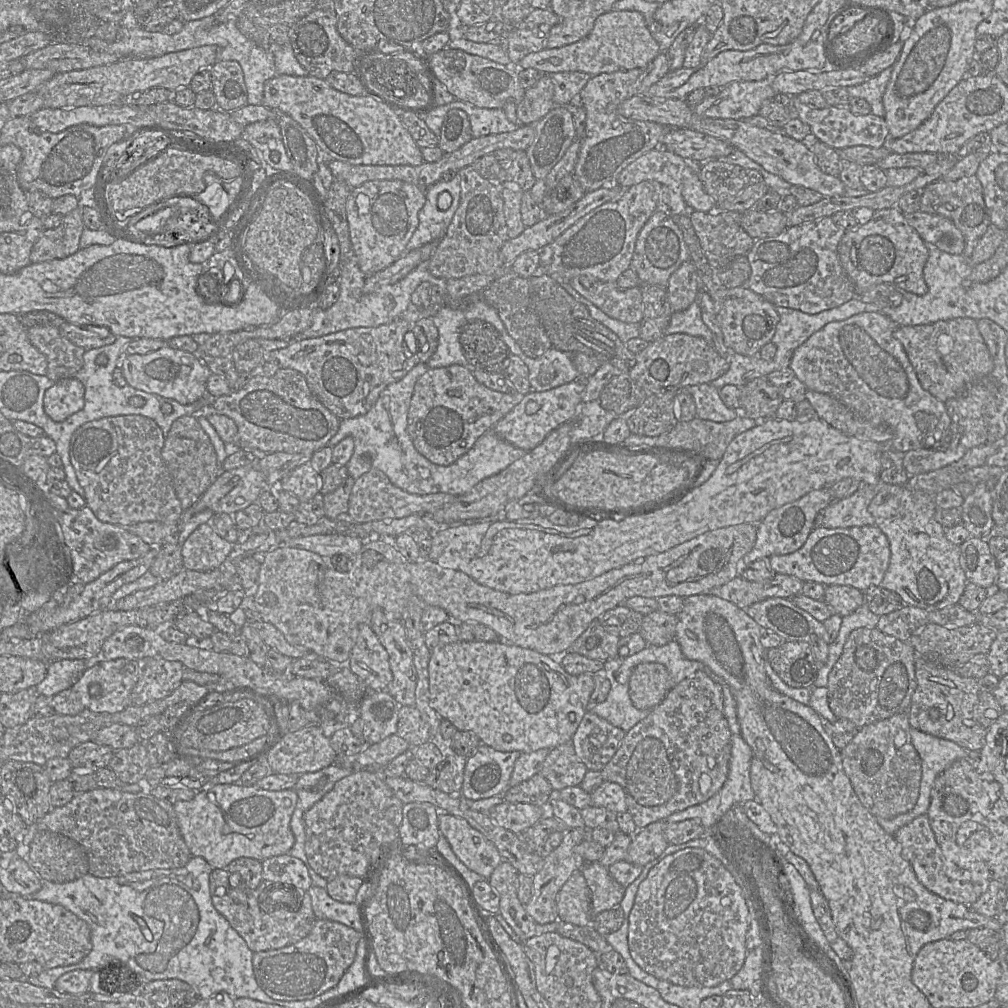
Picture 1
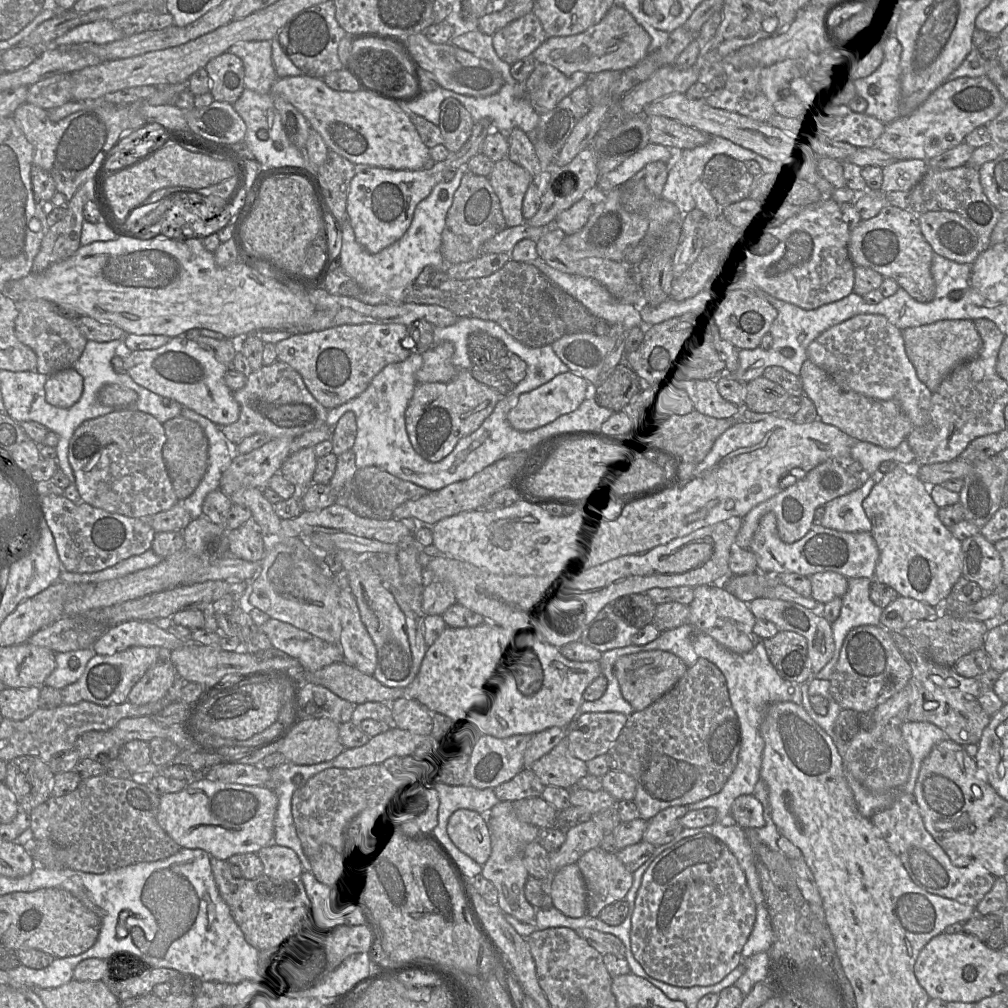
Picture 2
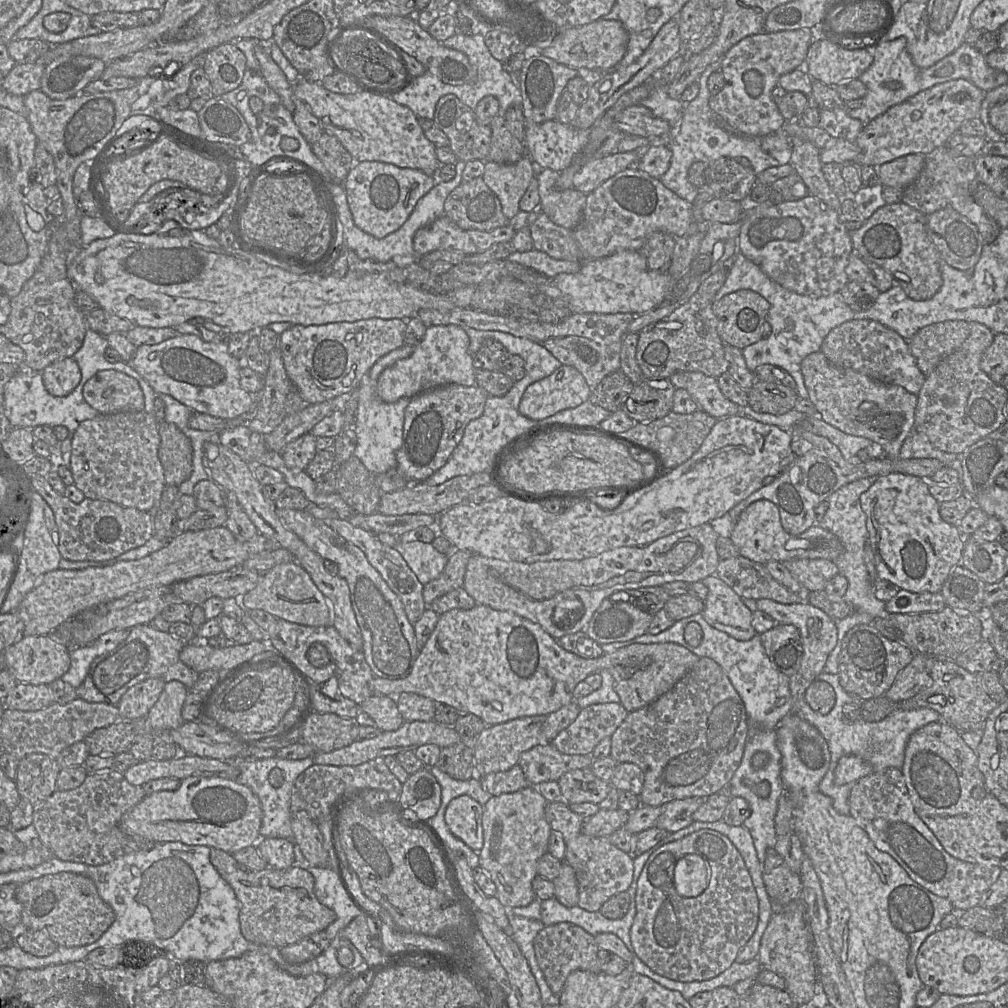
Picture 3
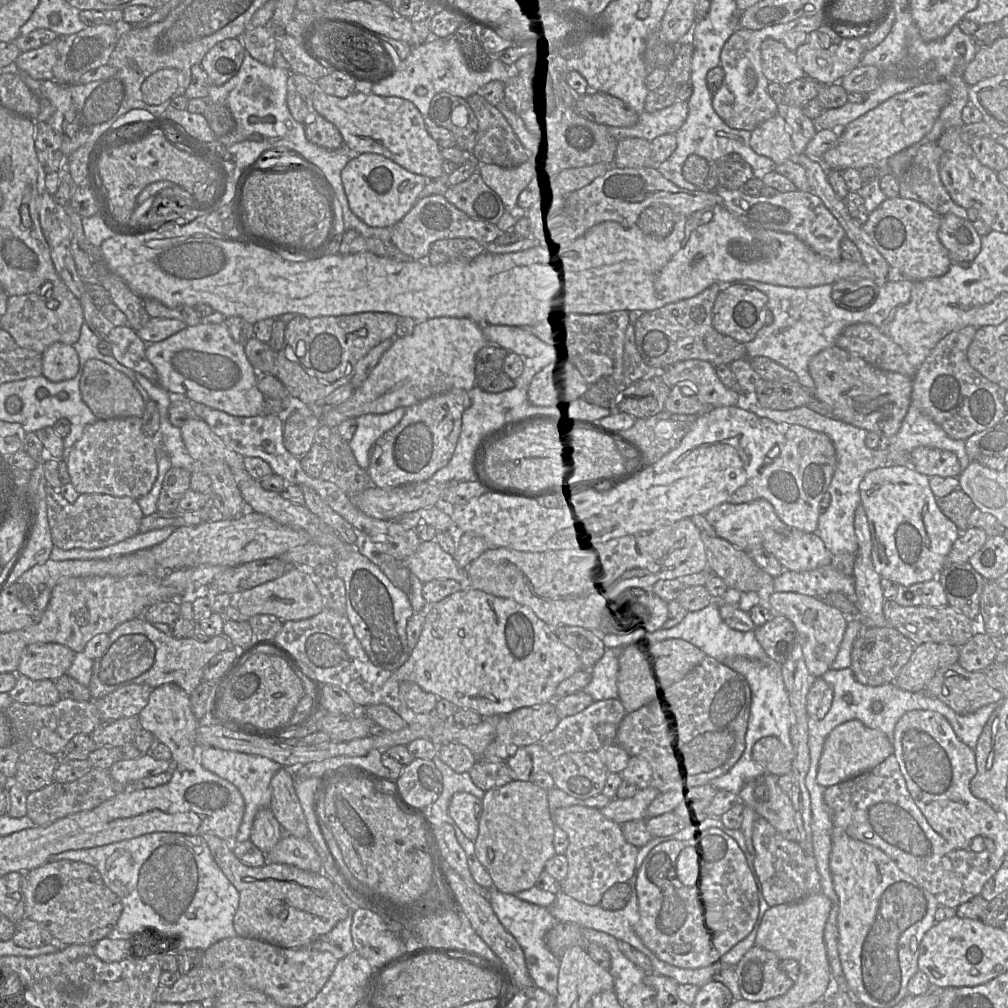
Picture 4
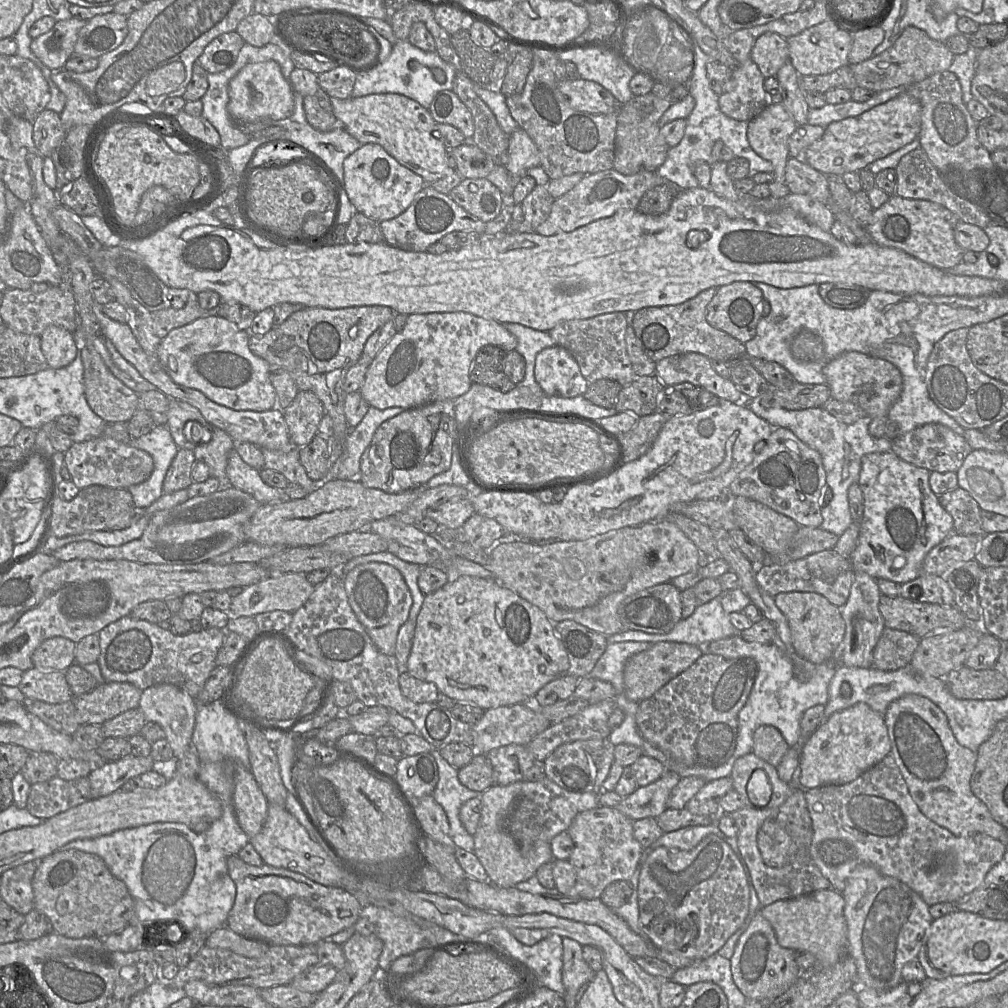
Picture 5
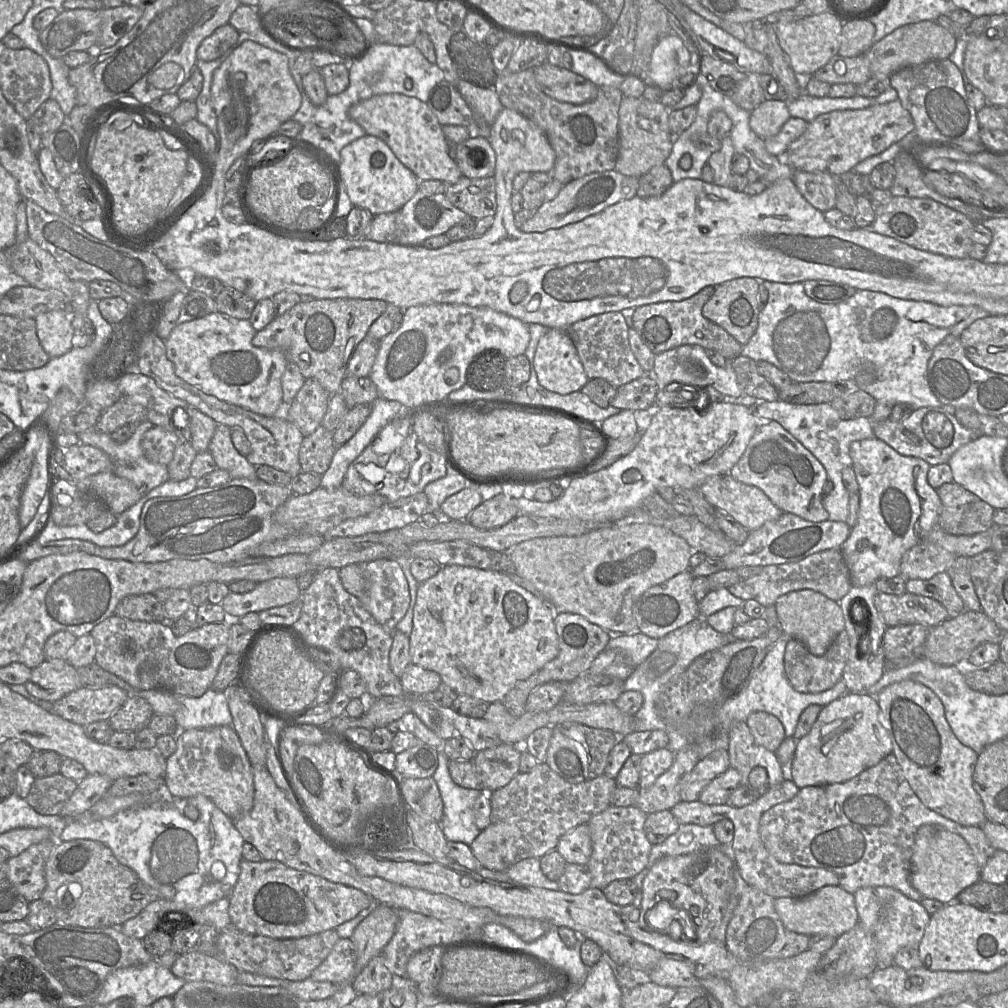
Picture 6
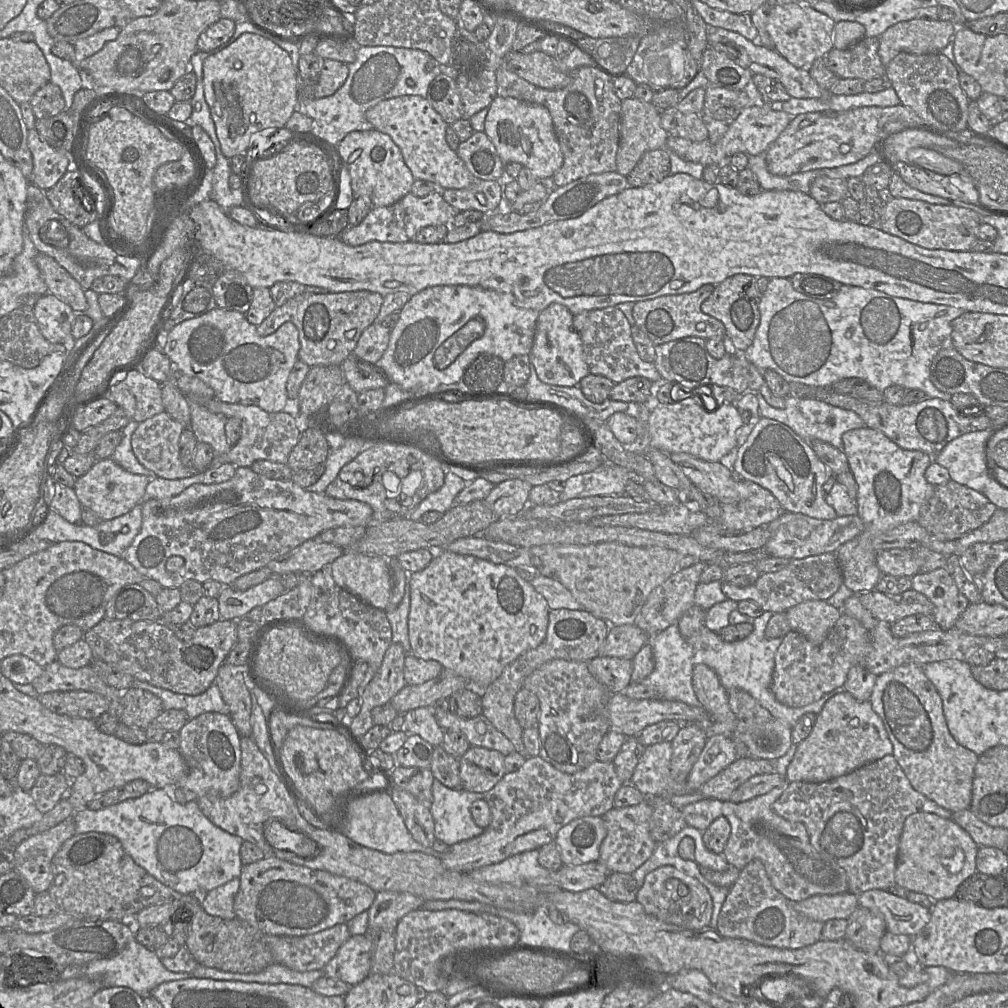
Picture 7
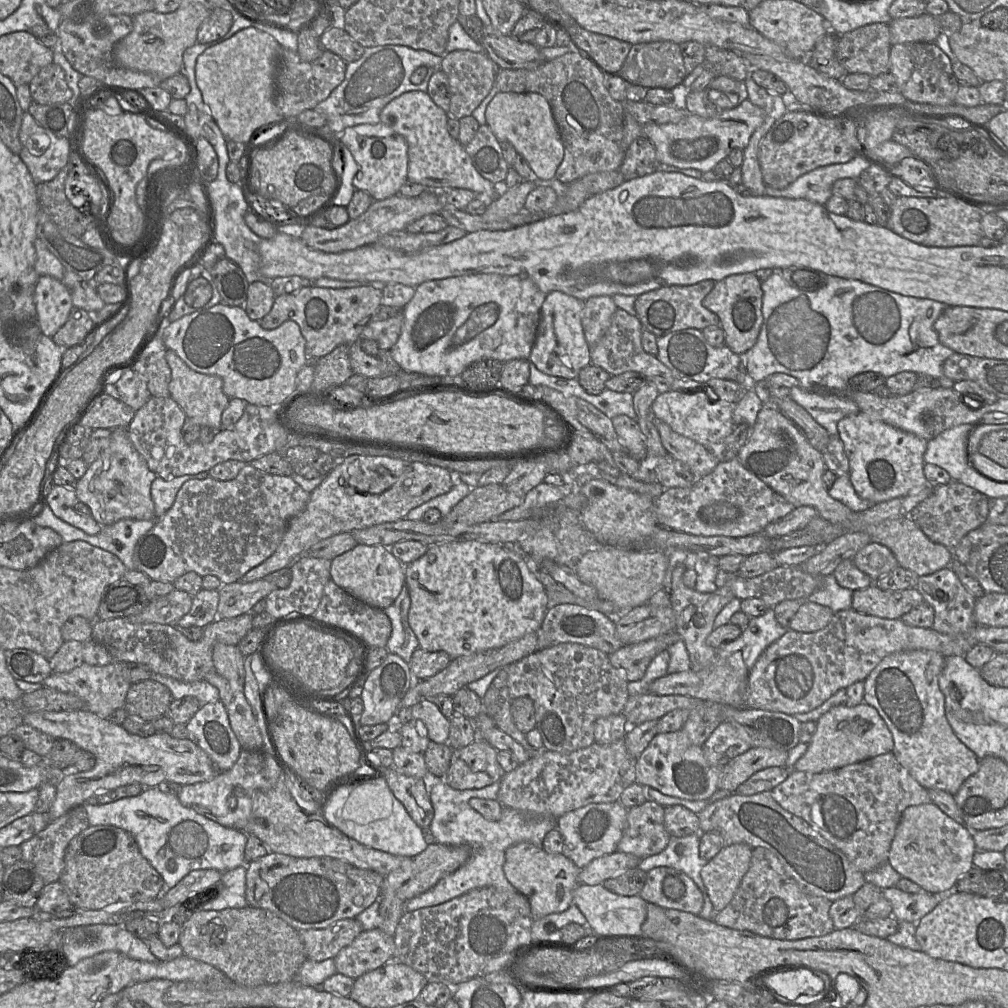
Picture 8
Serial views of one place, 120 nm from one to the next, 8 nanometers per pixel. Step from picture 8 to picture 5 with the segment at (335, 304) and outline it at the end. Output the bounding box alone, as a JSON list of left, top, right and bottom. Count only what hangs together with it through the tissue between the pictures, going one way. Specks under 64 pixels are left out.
[249,305,398,442]

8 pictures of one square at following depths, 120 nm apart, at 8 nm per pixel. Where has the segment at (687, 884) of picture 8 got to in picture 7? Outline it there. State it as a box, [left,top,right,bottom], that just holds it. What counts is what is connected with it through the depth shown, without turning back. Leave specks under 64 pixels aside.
[636,866,713,930]

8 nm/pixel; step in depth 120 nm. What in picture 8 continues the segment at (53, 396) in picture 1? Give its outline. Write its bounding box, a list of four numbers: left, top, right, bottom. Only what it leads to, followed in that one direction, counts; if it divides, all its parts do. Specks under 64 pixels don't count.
[35,275,73,338]

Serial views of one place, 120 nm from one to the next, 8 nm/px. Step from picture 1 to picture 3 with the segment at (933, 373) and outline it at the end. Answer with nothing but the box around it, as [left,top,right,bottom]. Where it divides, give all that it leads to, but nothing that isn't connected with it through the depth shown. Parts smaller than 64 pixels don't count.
[908,320,970,376]

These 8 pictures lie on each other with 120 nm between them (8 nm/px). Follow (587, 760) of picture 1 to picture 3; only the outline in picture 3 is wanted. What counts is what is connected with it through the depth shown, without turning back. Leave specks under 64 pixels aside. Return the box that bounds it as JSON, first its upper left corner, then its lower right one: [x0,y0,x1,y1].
[550,703,628,755]

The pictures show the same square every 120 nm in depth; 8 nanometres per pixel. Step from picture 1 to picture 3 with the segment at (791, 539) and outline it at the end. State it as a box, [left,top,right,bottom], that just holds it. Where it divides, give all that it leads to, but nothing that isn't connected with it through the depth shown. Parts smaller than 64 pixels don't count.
[729,431,899,535]

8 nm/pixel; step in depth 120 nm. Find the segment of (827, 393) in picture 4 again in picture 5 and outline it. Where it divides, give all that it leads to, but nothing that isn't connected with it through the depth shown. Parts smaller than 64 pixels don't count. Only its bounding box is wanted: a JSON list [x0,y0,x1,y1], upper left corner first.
[823,351,903,419]

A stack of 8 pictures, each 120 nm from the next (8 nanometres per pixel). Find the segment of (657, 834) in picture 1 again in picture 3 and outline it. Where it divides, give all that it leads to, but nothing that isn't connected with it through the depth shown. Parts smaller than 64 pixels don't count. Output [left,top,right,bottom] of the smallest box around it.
[655,797,706,834]

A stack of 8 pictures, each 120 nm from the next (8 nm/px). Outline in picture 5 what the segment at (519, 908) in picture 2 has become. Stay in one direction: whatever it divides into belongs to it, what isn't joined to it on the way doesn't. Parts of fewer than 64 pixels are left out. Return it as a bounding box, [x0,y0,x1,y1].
[474,781,554,888]

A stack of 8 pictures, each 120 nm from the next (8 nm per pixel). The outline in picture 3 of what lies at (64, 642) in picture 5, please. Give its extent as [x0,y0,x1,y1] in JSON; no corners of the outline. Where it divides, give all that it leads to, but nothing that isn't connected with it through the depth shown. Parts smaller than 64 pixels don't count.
[4,635,70,685]

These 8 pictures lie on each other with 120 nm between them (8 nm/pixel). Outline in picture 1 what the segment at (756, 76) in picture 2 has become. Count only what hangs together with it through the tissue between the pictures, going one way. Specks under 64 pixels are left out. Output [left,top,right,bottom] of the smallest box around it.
[693,79,776,120]

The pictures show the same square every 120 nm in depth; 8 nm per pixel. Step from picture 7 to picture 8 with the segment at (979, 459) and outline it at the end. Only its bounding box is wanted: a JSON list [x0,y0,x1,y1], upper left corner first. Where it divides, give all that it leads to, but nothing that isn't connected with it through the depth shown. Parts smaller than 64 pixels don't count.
[925,424,974,480]

